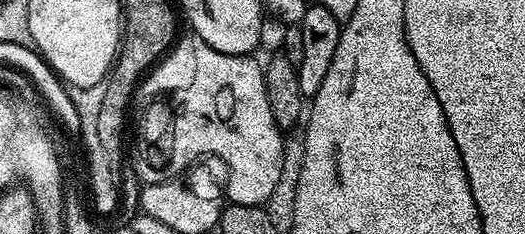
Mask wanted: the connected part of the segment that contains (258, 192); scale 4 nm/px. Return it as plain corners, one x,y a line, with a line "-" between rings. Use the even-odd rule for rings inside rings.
203,42
201,49
197,49
197,83
201,83
201,101
197,103
197,119
189,119
189,115
185,113
185,117
181,119
179,129
173,129
174,151
182,158
189,159
192,153
201,153
197,155
208,155
217,157
221,160
222,165
227,170
225,178
225,196
232,204
235,205
259,205
264,206
265,200
272,195
277,189
277,184
281,181
281,172
285,169
285,145
281,142
283,137
282,130
277,128
275,119
271,115
271,103
267,103
267,91
265,90
265,71
262,62
256,61
256,56
253,55
231,55
223,51
215,51
215,47
211,47
206,42

